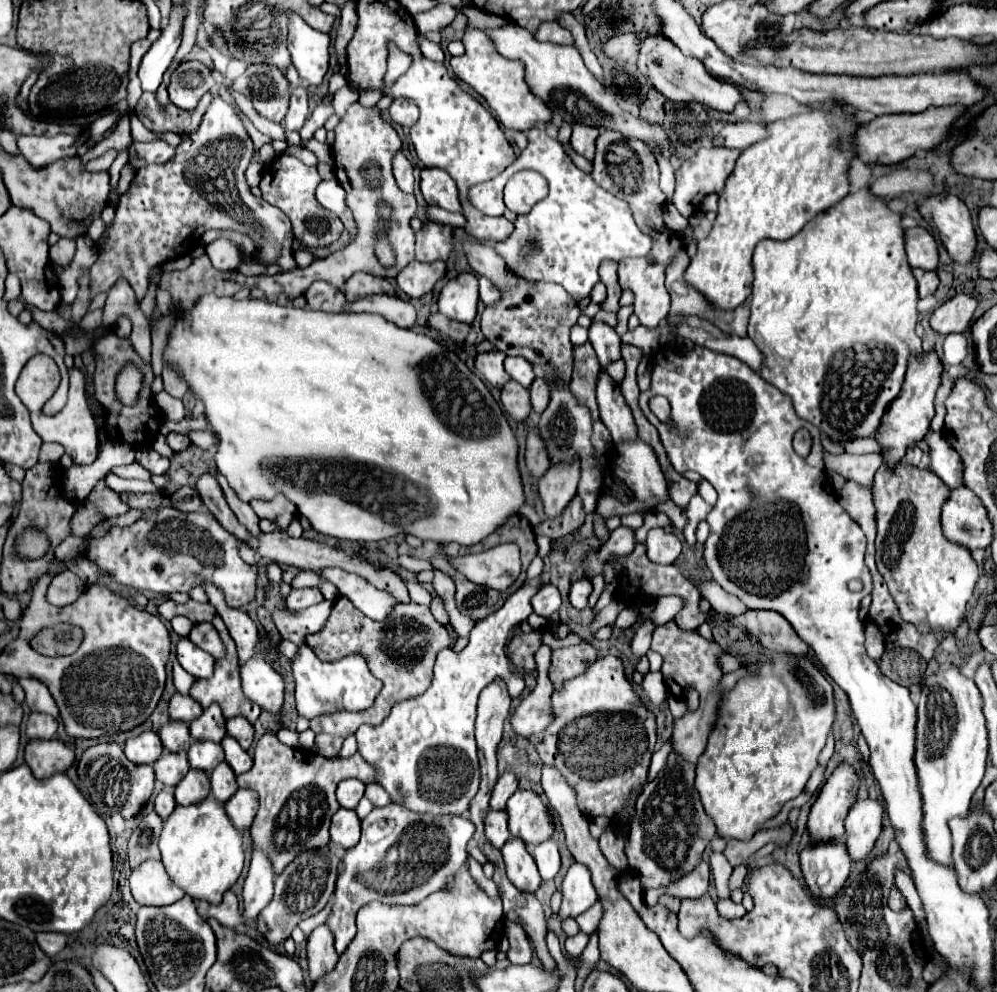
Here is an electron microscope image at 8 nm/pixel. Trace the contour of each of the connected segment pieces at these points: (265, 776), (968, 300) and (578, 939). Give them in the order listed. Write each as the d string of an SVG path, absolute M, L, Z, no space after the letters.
M265 733L253 751L251 771L237 777L239 787L259 793L259 811L251 825L253 847L259 847L273 865L275 875L305 849L325 847L329 843L329 823L339 803L335 789L343 779L359 779L363 783L375 783L371 767L359 759L359 753L351 757L323 759L307 749L293 749L283 745L275 735Z
M959 293L959 295L951 297L949 301L945 301L939 309L935 309L935 313L931 317L931 327L943 335L963 333L963 331L967 331L967 327L971 323L975 307L977 307L975 297Z
M579 931L575 937L567 937L565 939L565 951L567 951L569 957L577 959L581 955L581 951L587 947L587 943L589 943L589 935Z

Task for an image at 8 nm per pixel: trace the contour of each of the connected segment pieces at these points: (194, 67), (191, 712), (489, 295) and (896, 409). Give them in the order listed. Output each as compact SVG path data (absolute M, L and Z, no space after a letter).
M183 61L171 75L169 99L181 109L195 109L199 99L215 85L211 69L201 61Z
M175 693L169 701L169 717L173 721L183 721L183 723L191 723L193 719L197 719L203 713L203 709L199 707L199 703L195 703L189 695L179 695Z
M479 277L479 297L485 305L491 305L499 299L499 289L485 277Z
M935 351L921 353L919 359L915 355L911 355L909 369L907 369L905 381L903 381L901 393L887 407L887 413L883 415L881 427L877 431L877 439L885 447L883 459L889 465L899 463L903 459L907 447L915 445L917 441L921 441L927 435L929 423L931 423L931 419L935 415L933 403L935 403L935 393L937 393L937 389L941 385L941 371L943 371L943 363L941 363L941 359L937 357Z

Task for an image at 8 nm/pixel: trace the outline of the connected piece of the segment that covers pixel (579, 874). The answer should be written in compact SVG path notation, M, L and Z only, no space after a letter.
M573 863L563 879L563 903L559 919L581 915L597 901L597 891L591 883L591 871L583 863Z

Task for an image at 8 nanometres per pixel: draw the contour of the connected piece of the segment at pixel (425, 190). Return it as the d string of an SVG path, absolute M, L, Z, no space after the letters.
M427 167L421 171L421 193L427 203L437 203L439 207L447 211L461 213L459 197L457 197L457 185L449 177L447 171Z

